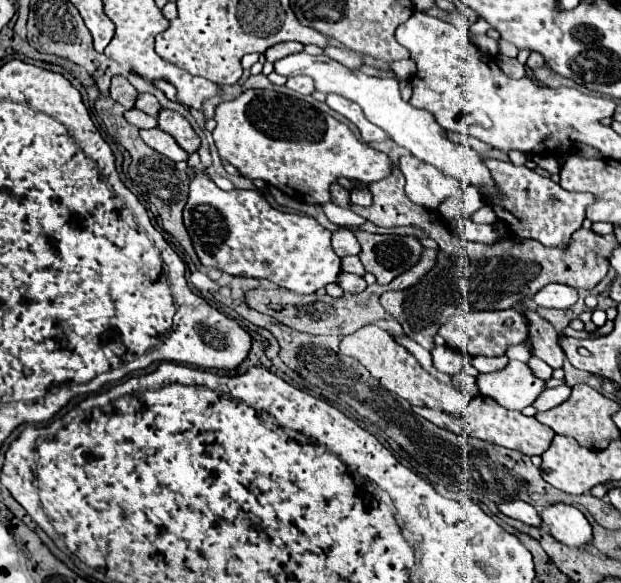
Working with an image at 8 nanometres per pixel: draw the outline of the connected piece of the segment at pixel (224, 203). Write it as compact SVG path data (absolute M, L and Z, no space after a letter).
M194 176L190 180L190 196L184 206L184 226L192 238L194 250L200 262L208 268L218 268L232 276L248 276L248 278L266 278L280 288L312 294L328 284L338 282L340 258L336 256L330 238L332 232L322 228L314 218L304 214L286 214L272 208L266 198L258 190L220 190L212 180L204 176Z

